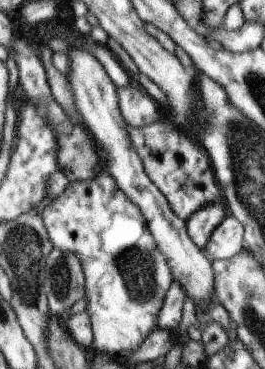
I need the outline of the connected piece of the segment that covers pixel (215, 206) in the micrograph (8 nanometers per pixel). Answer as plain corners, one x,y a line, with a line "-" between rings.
219,198
216,203
210,203
204,205
204,207
198,209
185,221
185,230
190,238
190,241
198,247
198,249
204,250
204,245
208,241
208,237
218,224
222,221
226,214
226,207
224,200

